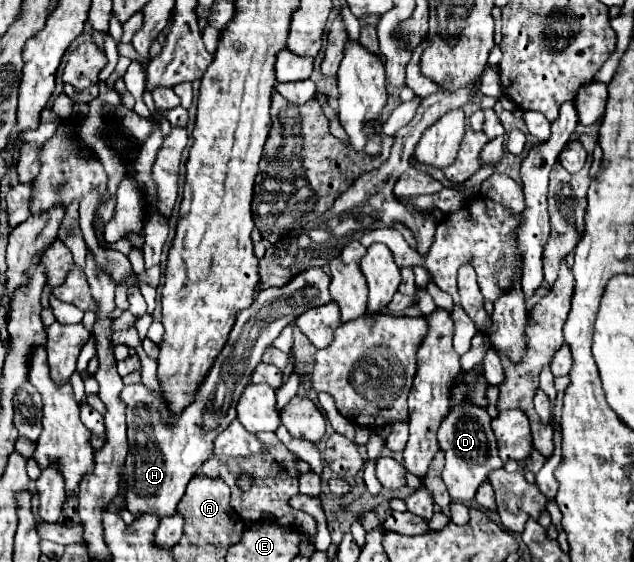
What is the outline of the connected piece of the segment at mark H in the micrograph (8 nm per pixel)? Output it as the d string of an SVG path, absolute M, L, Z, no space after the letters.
M314 267L308 269L300 275L296 275L288 285L284 287L272 287L266 291L260 291L254 299L254 303L244 309L242 313L238 313L236 325L230 333L230 339L226 343L226 347L222 349L222 353L218 355L214 367L210 369L208 377L204 379L204 383L200 385L196 399L192 405L188 405L180 415L172 415L174 417L174 425L164 423L164 417L160 415L160 405L166 407L166 401L162 399L160 393L152 393L148 391L142 383L138 385L128 385L122 389L120 397L126 403L126 421L128 421L128 457L126 457L126 477L128 477L128 511L138 517L142 513L154 513L158 519L162 517L170 517L176 513L176 505L184 495L184 489L188 485L188 481L198 473L198 469L202 467L202 463L212 455L214 449L214 439L236 419L236 405L238 405L238 397L242 395L242 389L246 389L246 385L250 385L250 377L256 369L256 365L262 361L262 353L272 345L272 341L282 333L282 329L292 323L298 315L302 315L306 309L312 307L320 307L332 301L330 293L328 293L328 285L330 285L330 277Z

